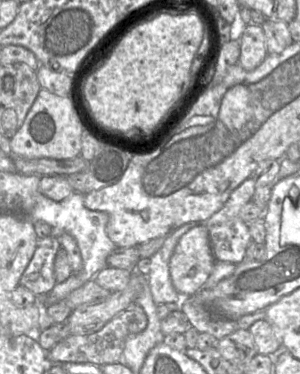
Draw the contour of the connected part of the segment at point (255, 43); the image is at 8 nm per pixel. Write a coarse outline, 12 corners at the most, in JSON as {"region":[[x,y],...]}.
{"region":[[247,25],[238,64],[255,70],[268,55],[262,26]]}

